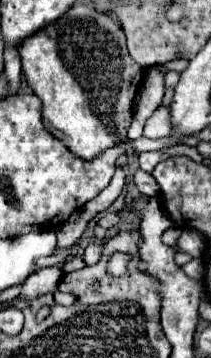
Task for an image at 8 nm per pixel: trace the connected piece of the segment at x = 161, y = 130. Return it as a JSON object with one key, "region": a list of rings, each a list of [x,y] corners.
{"region":[[[159,106],[153,116],[145,122],[145,130],[143,130],[143,136],[147,138],[163,138],[167,136],[171,130],[169,126],[169,108],[165,106]]]}

